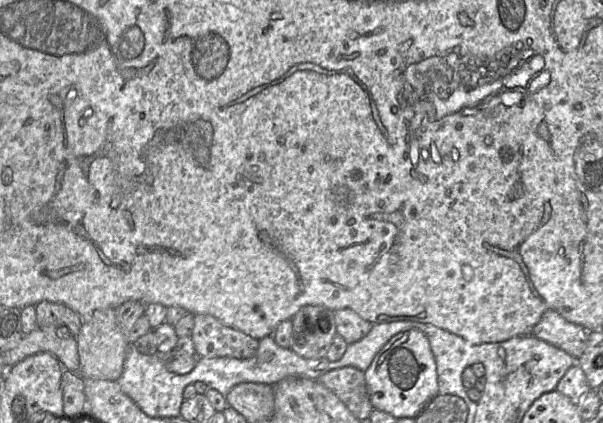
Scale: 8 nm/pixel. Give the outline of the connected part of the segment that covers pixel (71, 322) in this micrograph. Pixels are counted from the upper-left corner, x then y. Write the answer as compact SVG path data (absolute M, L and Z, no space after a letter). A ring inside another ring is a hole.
M42 301L35 305L35 308L37 328L49 329L64 326L74 337L77 337L84 320L71 308L50 301Z

